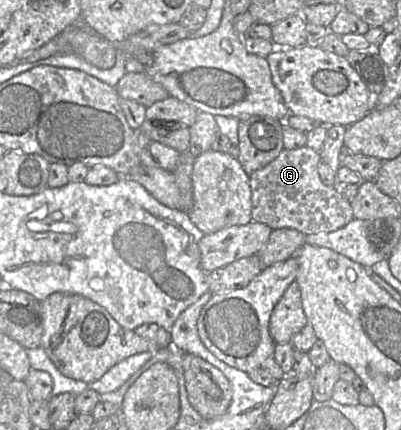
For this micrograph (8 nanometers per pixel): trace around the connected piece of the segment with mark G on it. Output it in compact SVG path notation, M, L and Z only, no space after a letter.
M304 146L284 149L263 168L249 175L251 188L251 218L271 229L292 228L303 234L333 232L354 219L351 202L320 179L321 156Z

